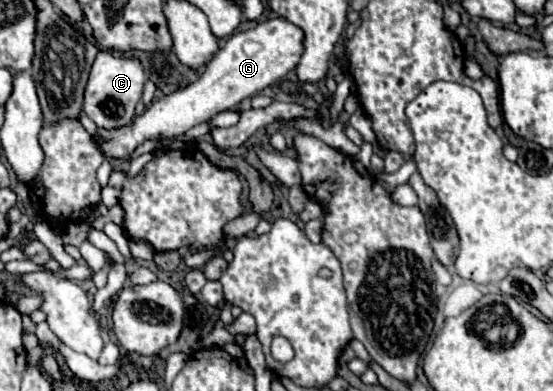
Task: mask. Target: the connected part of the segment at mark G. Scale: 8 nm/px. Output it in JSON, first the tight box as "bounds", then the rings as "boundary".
{"bounds":[94,17,302,159],"boundary":[[[282,17],[268,19],[256,23],[256,27],[234,33],[208,63],[202,77],[198,77],[192,85],[154,101],[144,109],[144,113],[140,113],[132,123],[124,125],[122,129],[98,129],[94,143],[98,145],[98,149],[102,149],[104,157],[126,159],[144,141],[162,143],[180,137],[194,125],[236,107],[242,99],[254,97],[262,89],[282,79],[288,71],[292,71],[302,55],[302,39],[302,29]]]}

